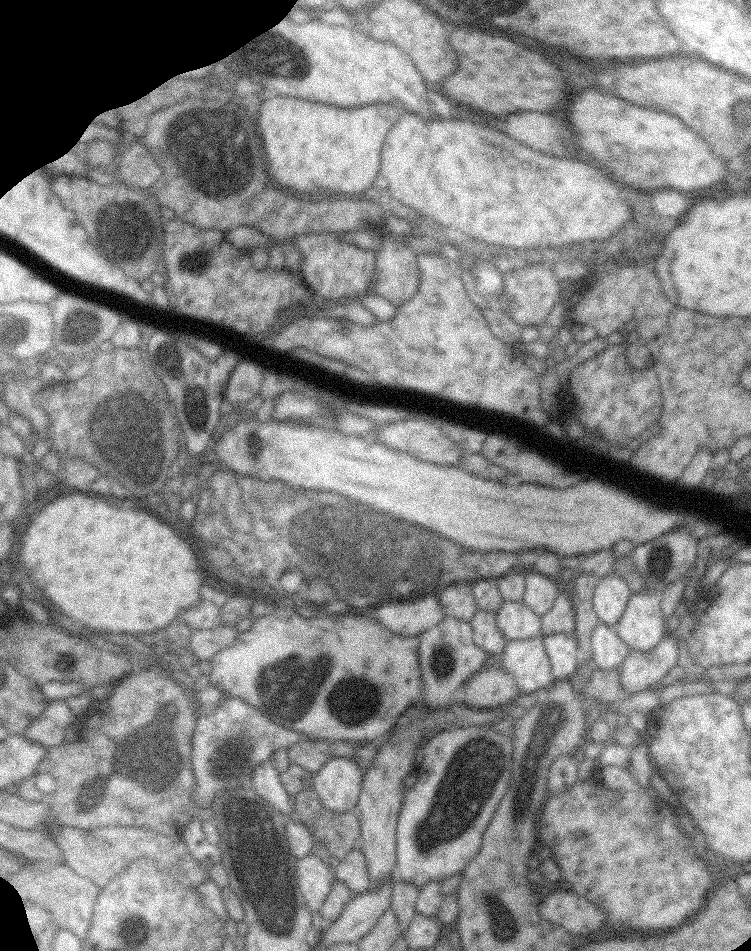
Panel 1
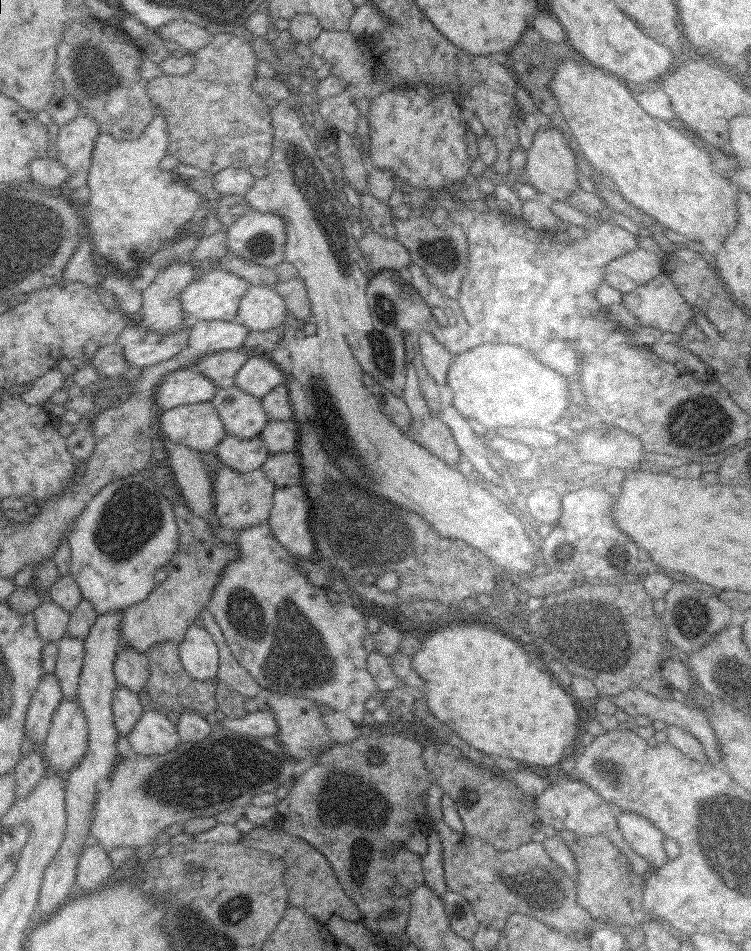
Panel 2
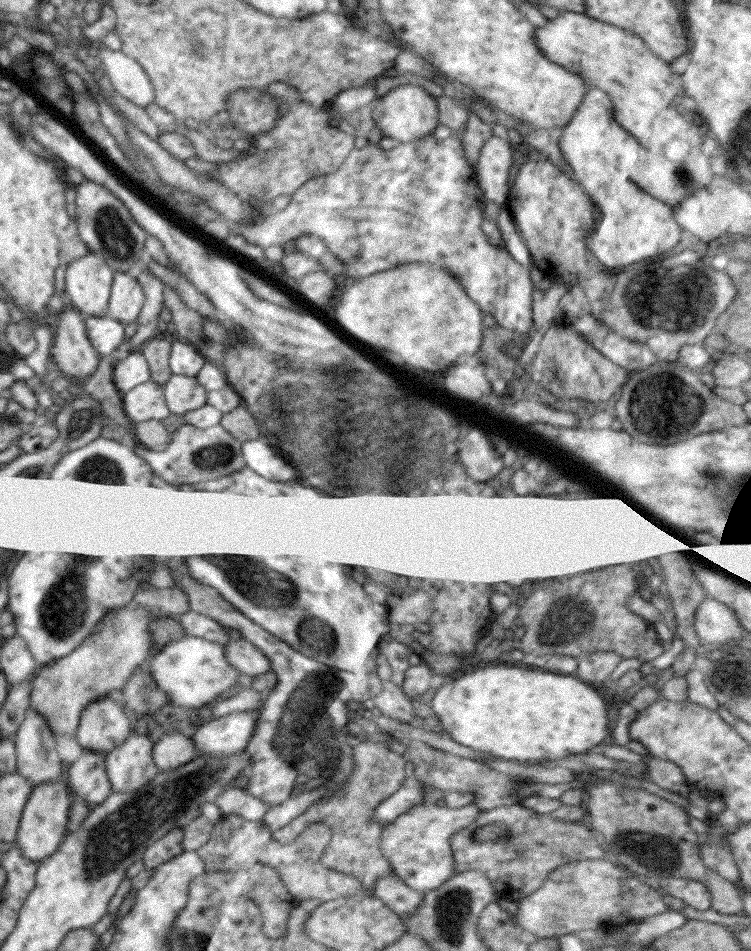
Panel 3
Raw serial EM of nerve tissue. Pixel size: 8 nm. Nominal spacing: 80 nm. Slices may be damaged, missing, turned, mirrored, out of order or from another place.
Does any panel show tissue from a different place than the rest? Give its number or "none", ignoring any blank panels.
none

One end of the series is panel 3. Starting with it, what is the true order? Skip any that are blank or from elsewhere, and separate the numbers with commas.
3, 1, 2

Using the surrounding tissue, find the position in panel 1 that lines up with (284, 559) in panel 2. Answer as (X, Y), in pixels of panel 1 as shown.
(381, 636)

